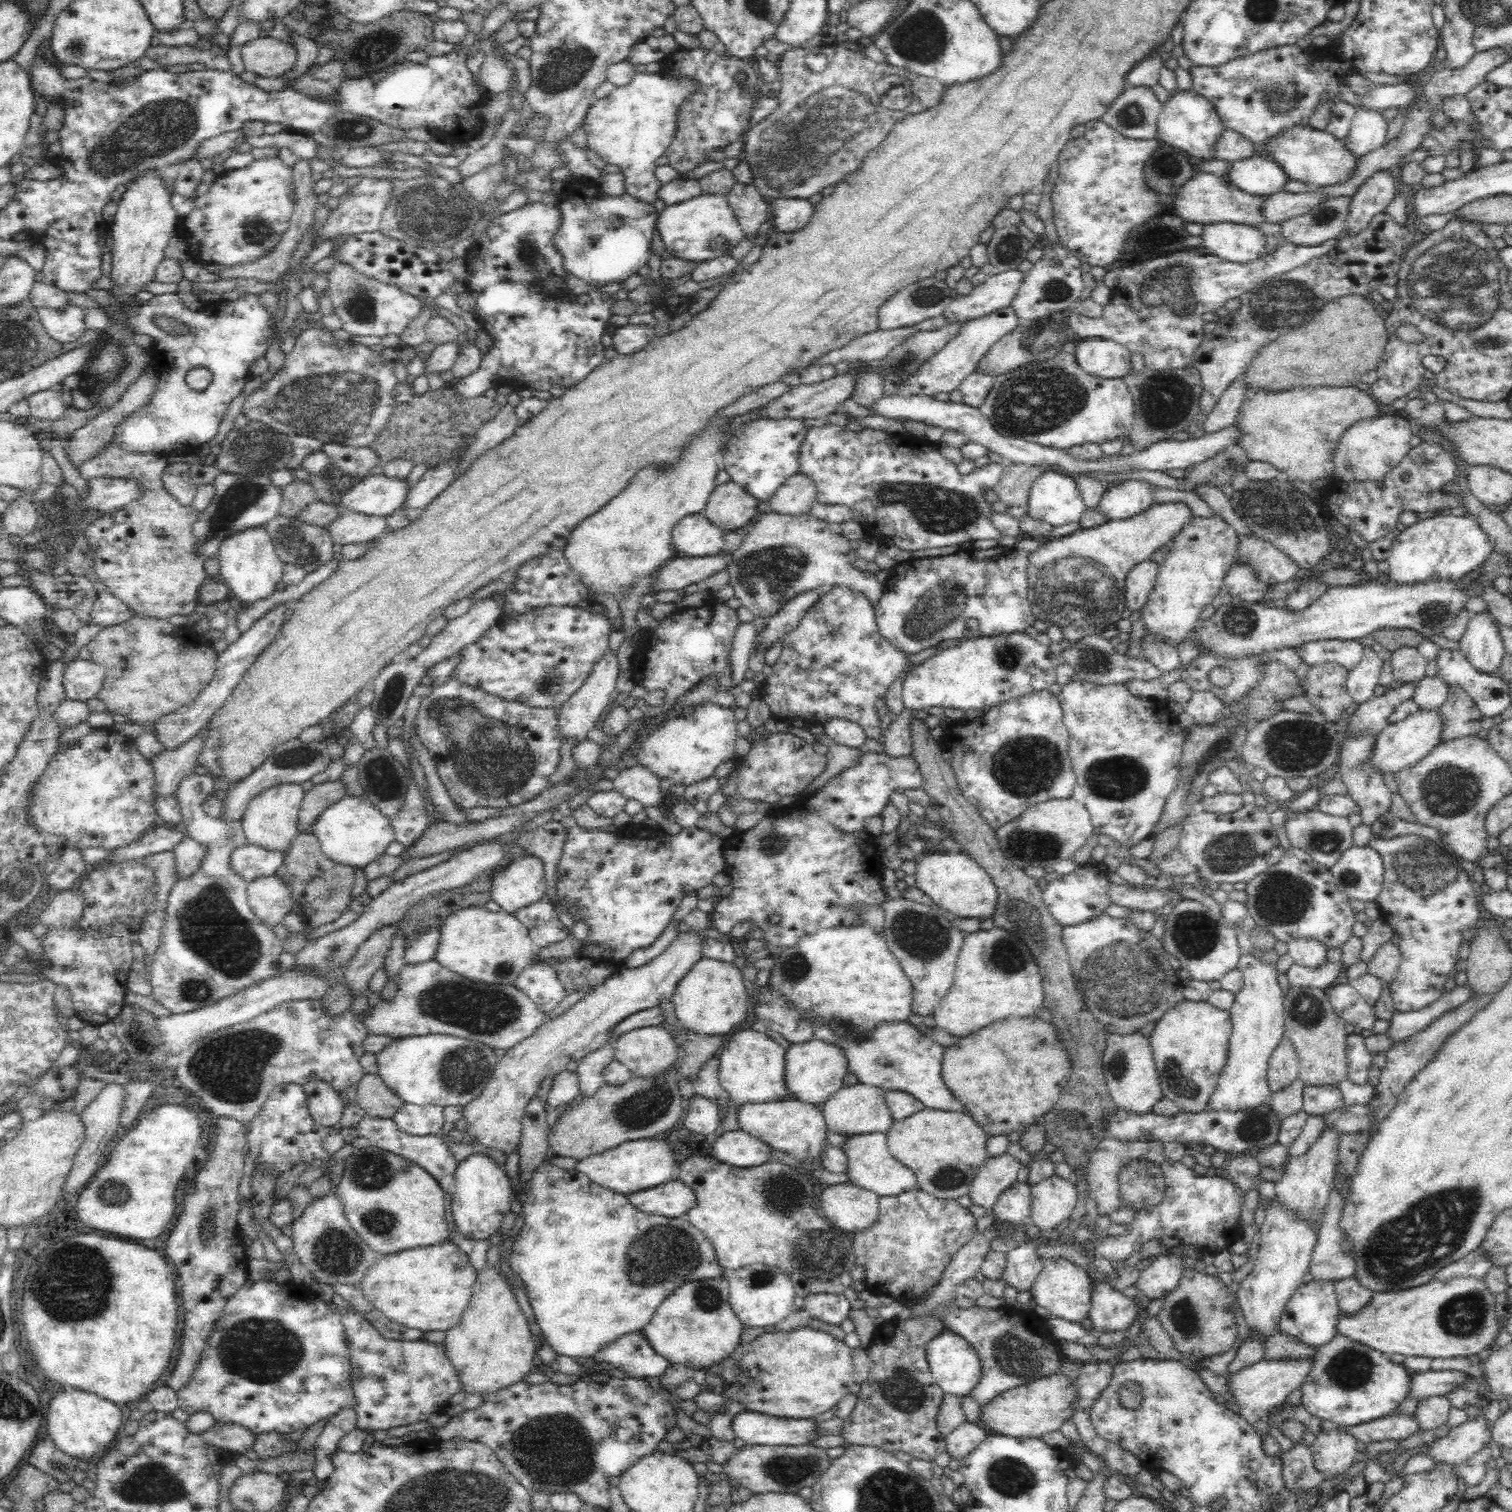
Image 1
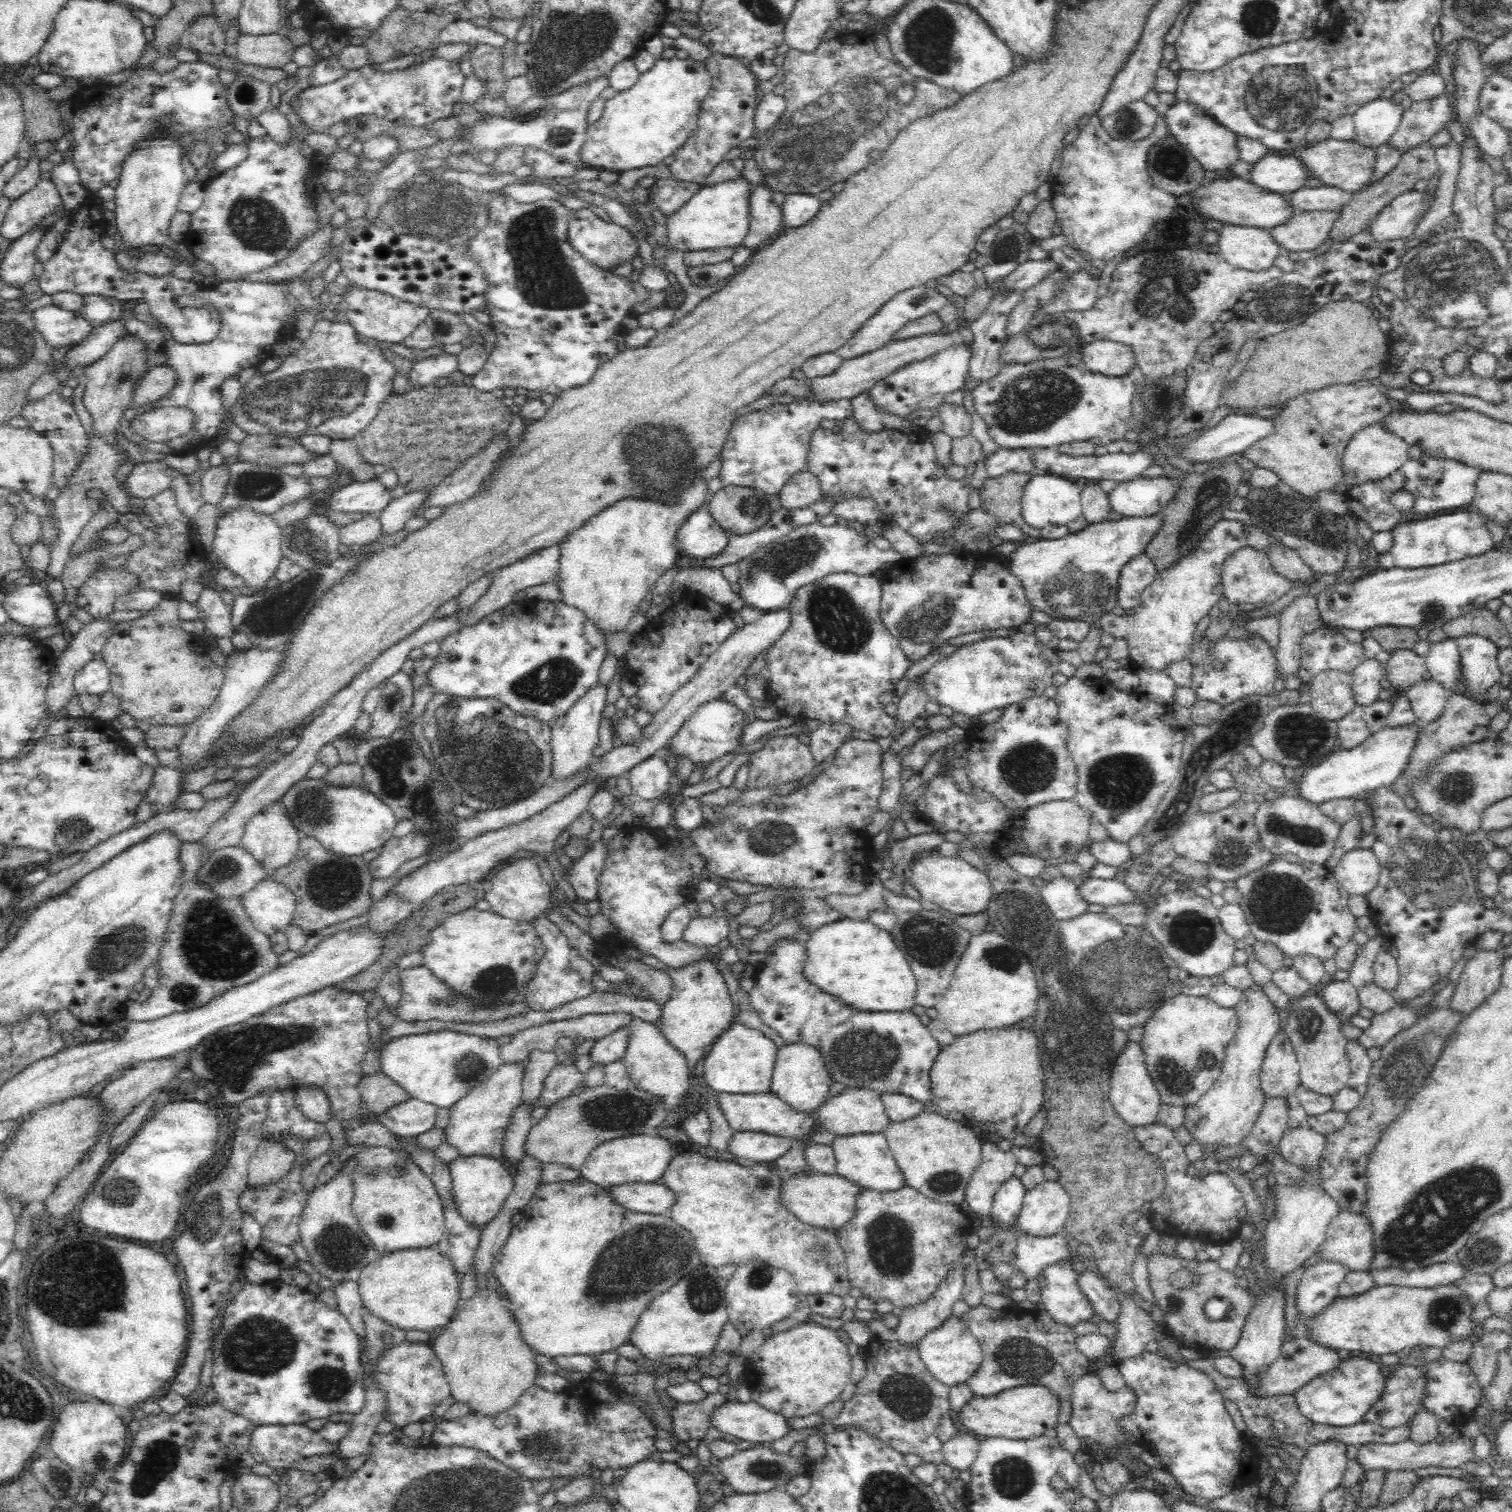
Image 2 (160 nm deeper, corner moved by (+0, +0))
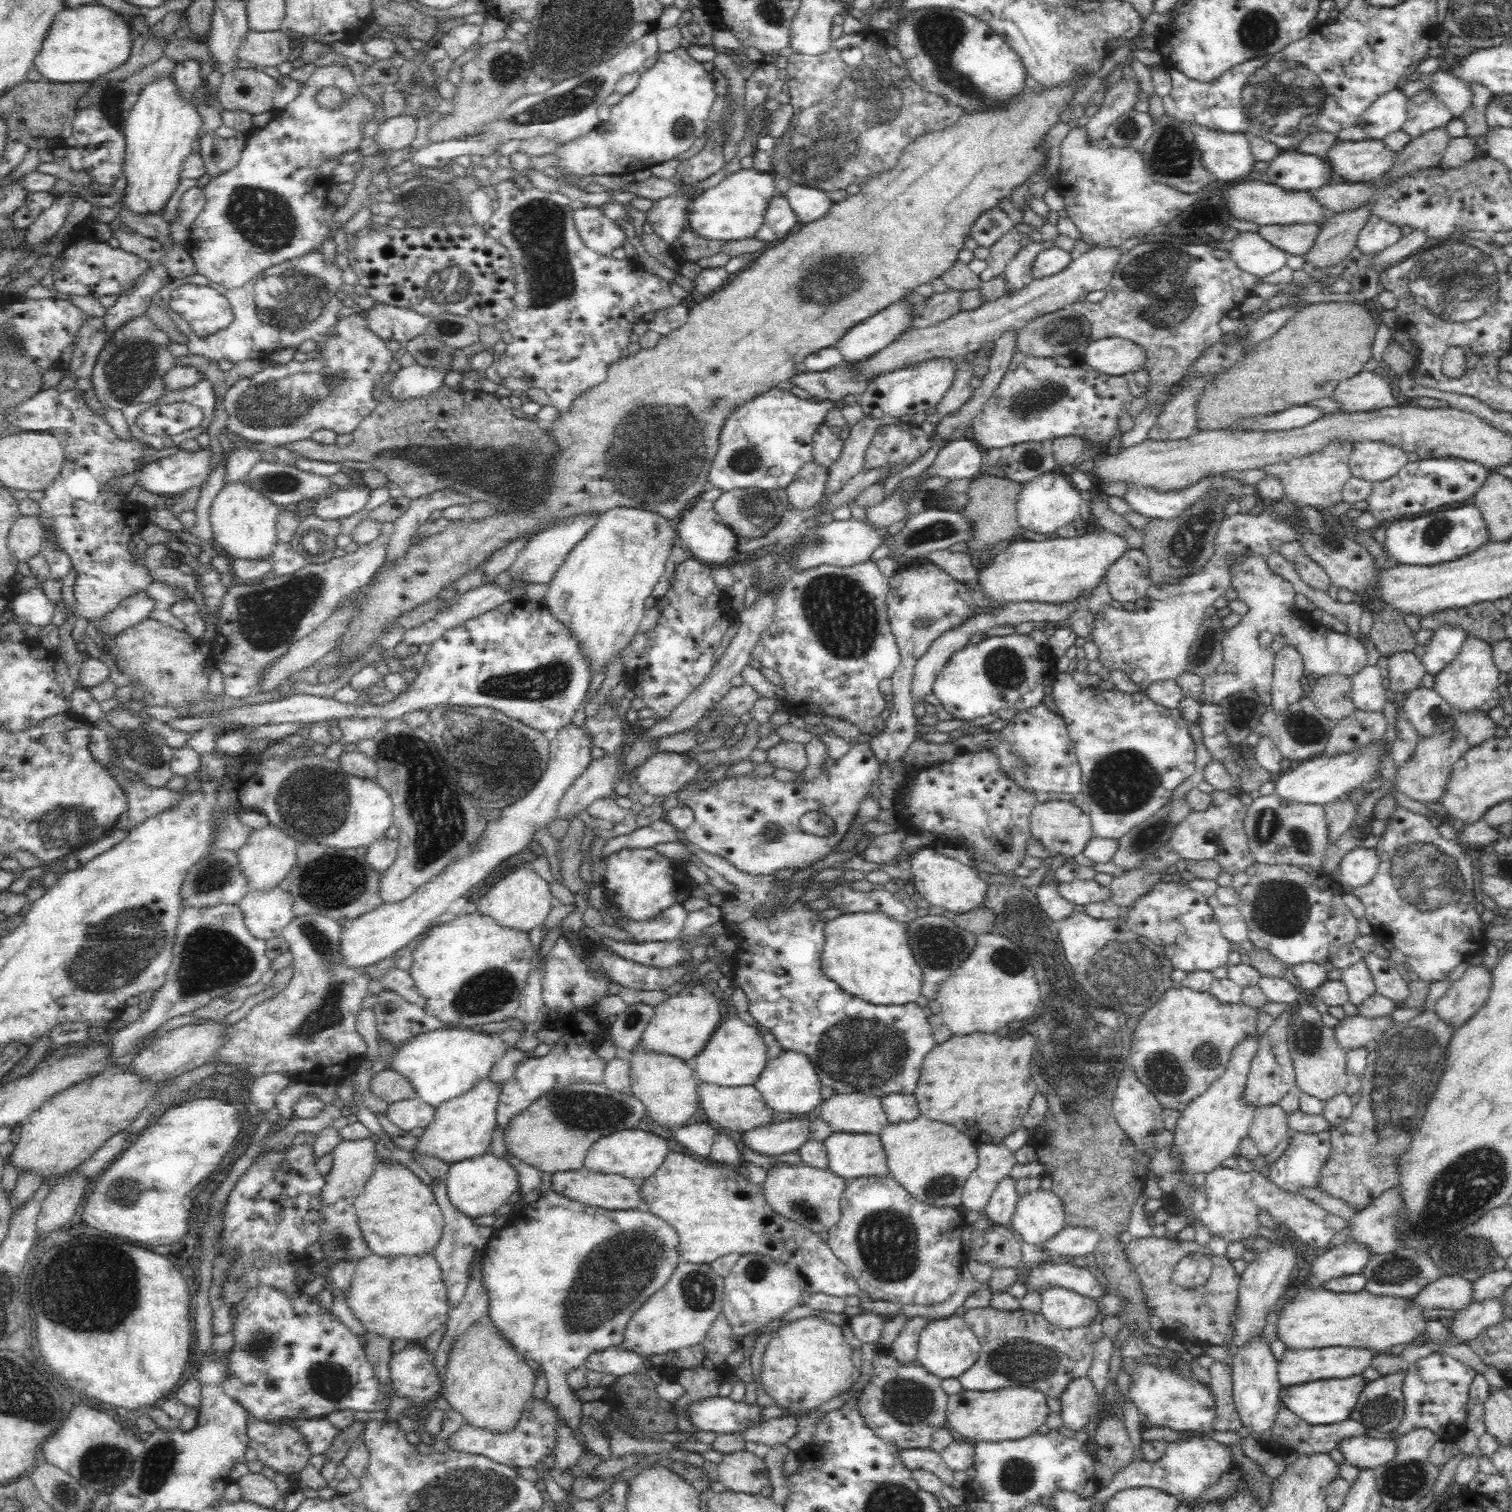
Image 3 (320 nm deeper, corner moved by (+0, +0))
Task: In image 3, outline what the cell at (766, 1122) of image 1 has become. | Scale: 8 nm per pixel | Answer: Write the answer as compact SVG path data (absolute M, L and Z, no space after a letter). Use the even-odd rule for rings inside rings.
M699 1082L697 1093L699 1101L702 1103L702 1110L708 1120L718 1123L721 1131L734 1136L760 1126L776 1123L782 1117L774 1110L769 1109L754 1085L722 1086L714 1083Z

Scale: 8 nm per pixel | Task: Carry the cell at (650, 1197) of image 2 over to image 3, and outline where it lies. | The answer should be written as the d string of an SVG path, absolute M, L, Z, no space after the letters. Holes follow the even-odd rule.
M584 1167L577 1170L557 1171L552 1173L550 1190L572 1201L586 1206L596 1206L606 1210L626 1210L643 1208L640 1202L639 1182L624 1178L620 1174L594 1173Z

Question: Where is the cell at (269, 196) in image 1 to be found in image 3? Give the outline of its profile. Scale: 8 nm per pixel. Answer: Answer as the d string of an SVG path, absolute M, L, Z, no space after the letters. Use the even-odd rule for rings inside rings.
M348 65L317 67L303 82L301 93L288 106L273 110L272 118L264 127L252 126L243 134L245 146L234 169L212 177L203 187L207 202L192 226L191 238L186 242L196 273L226 290L240 289L258 275L274 270L281 262L320 249L332 234L337 210L337 206L327 199L331 174L341 164L341 155L359 150L365 138L362 134L365 124L377 119L374 103L362 93L358 79ZM329 86L344 93L340 106L332 110L320 106L315 99L321 88Z

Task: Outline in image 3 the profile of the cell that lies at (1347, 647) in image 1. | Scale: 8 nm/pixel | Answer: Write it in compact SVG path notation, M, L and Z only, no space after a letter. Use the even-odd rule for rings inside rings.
M1249 556L1236 559L1231 566L1231 585L1236 589L1237 598L1247 604L1248 611L1242 615L1240 623L1224 632L1223 662L1213 674L1203 678L1202 699L1206 703L1219 704L1236 692L1254 692L1259 696L1271 692L1276 654L1280 654L1280 650L1284 648L1294 648L1301 655L1305 681L1332 674L1353 677L1367 666L1367 650L1354 636L1328 630L1323 625L1316 626L1313 631L1304 628L1306 620L1303 613L1295 606L1297 592L1293 584L1270 571L1264 557ZM1262 632L1269 632L1272 635L1272 642L1266 647L1262 647L1259 640Z

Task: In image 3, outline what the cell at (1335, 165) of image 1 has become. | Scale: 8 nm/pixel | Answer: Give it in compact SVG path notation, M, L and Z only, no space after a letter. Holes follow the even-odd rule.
M1358 140L1334 143L1325 155L1332 171L1345 182L1374 182L1396 164L1398 154L1390 151L1384 140Z

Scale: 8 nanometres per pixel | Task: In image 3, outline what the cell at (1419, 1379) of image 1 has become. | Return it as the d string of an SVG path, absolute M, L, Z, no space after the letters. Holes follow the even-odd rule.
M1404 1371L1381 1376L1367 1382L1358 1394L1356 1406L1348 1416L1360 1422L1366 1428L1374 1428L1378 1432L1396 1430L1404 1416L1404 1399L1402 1399L1402 1384Z

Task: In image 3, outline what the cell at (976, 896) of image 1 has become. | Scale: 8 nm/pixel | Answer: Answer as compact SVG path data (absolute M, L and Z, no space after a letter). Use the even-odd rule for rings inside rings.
M928 846L918 848L909 857L911 861L911 881L915 886L915 890L931 906L938 906L956 914L964 914L983 905L984 896L986 890L988 890L988 882L984 881L968 865L960 863L953 857L946 857Z

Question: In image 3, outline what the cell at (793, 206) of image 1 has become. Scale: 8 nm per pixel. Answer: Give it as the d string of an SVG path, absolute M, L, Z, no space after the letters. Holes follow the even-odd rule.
M802 184L791 185L785 197L800 219L800 224L823 218L836 204L826 196L826 191Z

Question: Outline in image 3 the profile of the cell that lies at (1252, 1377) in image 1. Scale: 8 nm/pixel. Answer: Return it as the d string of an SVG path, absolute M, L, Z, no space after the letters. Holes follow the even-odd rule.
M1327 1346L1297 1351L1286 1349L1282 1361L1277 1363L1277 1375L1282 1387L1332 1378L1350 1378L1349 1376L1356 1376L1370 1368L1376 1354L1377 1350L1367 1346Z

